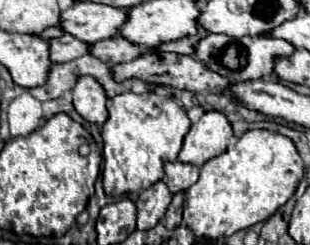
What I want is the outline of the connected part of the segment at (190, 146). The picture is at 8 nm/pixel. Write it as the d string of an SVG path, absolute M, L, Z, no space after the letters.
M206 112L186 134L178 160L202 166L210 158L226 152L232 138L232 126L226 116L220 112Z

